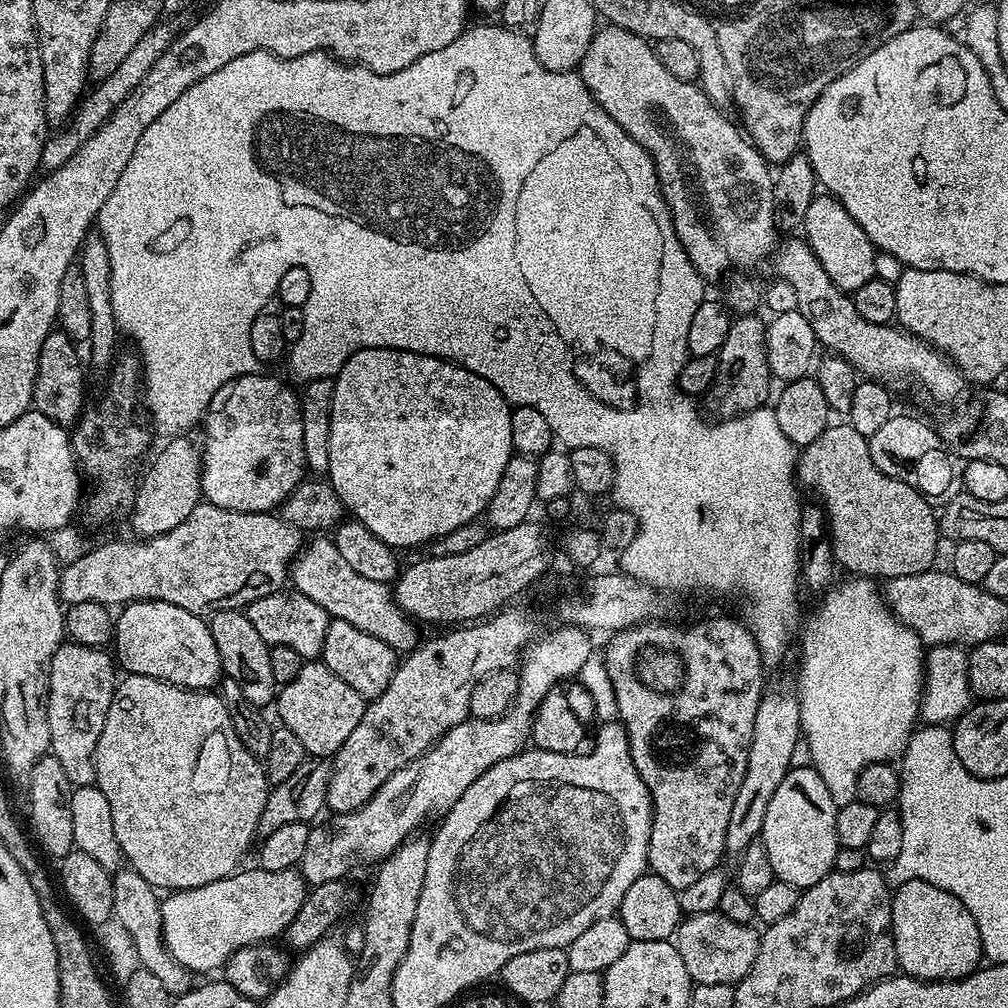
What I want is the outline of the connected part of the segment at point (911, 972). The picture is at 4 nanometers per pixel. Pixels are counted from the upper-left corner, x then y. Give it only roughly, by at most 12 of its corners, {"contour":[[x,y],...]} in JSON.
{"contour":[[930,882],[892,892],[899,971],[961,980],[984,951],[970,910]]}

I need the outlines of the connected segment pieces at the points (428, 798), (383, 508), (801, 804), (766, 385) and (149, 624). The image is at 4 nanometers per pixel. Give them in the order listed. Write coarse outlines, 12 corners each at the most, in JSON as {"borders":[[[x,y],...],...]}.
{"borders":[[[585,629],[537,635],[518,694],[394,770],[358,810],[309,827],[305,884],[386,859],[490,766],[525,751],[532,715],[594,654]],[[397,348],[334,377],[327,479],[386,546],[485,515],[486,378]],[[816,769],[774,790],[759,843],[806,889],[836,863],[838,801]],[[740,314],[706,393],[720,418],[765,407],[766,324]],[[133,600],[114,620],[125,673],[221,683],[203,615]]]}

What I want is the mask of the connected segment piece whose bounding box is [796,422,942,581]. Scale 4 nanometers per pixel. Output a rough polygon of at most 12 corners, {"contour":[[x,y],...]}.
{"contour":[[829,423],[796,479],[860,578],[922,574],[942,541],[929,497]]}

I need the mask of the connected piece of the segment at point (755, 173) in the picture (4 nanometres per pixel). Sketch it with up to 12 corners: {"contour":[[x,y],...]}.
{"contour":[[601,27],[578,74],[705,281],[776,244],[774,176],[699,83]]}

